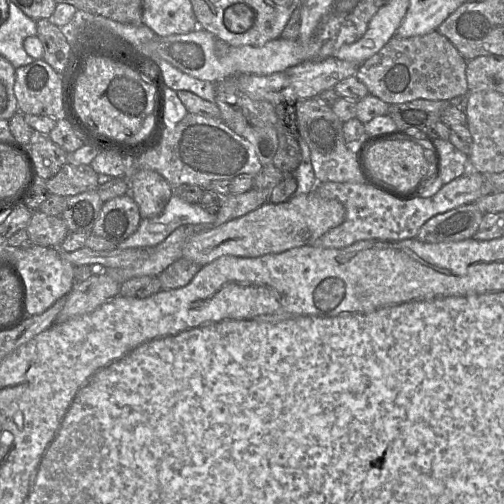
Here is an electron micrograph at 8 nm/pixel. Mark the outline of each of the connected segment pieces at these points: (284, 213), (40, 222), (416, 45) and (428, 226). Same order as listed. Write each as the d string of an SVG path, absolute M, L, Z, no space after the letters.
M316 191L293 195L283 203L266 202L239 218L192 235L181 257L204 266L227 255L254 258L305 245L312 246L329 230L341 225L345 218L346 209L337 200L322 198Z
M40 210L32 211L27 226L30 244L45 247L60 247L68 234L67 226L60 216L49 216Z
M437 30L409 38L394 35L376 54L360 65L355 76L367 87L369 94L389 105L416 99L451 101L464 96L469 90L467 62Z
M469 203L430 218L415 237L425 243L457 242L472 238L484 213Z

